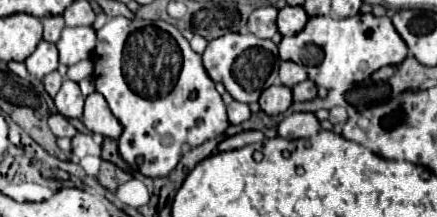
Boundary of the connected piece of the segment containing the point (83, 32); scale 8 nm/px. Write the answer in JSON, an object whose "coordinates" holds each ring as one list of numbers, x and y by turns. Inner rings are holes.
{"coordinates":[[90,26,64,28,56,46,60,52,60,62,66,66,72,66,92,56,96,46,96,32]]}

